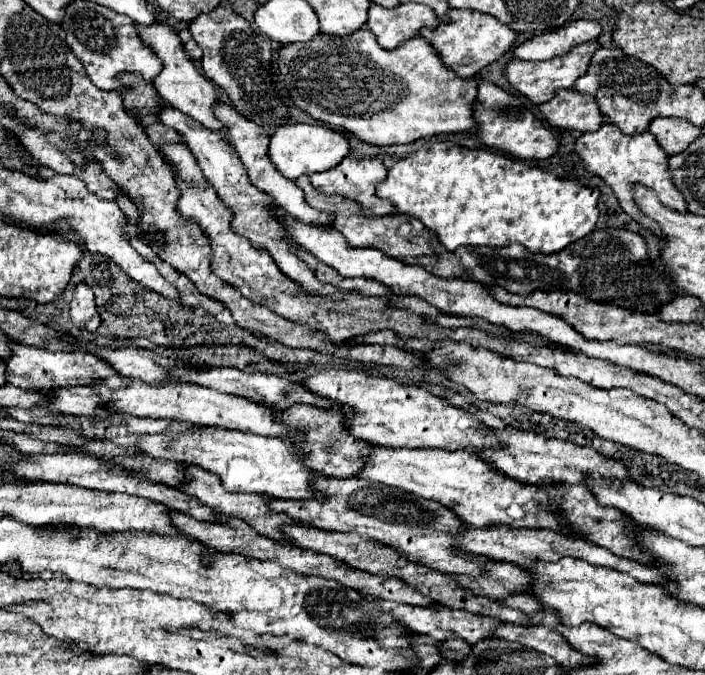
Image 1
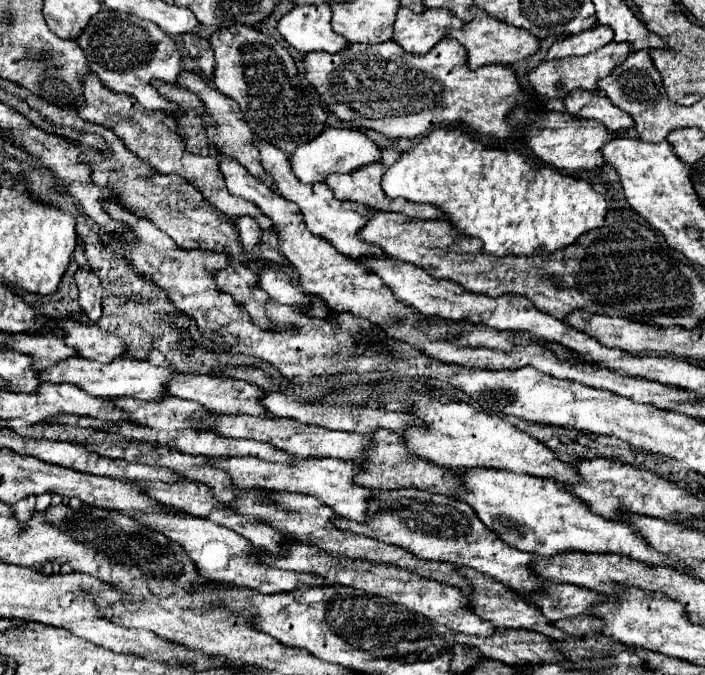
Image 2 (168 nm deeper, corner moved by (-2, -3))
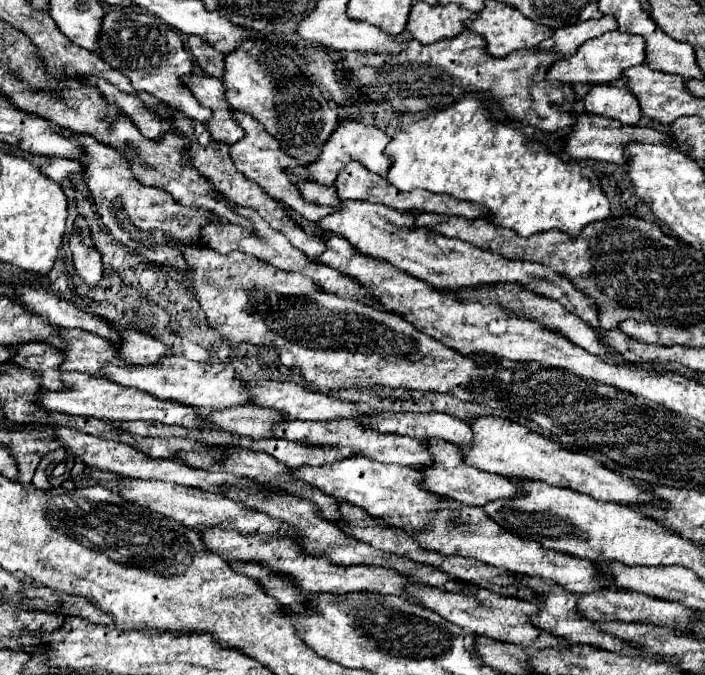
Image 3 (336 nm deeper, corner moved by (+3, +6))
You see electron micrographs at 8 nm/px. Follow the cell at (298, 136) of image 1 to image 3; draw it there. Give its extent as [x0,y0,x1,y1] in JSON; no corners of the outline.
[305,121,391,185]

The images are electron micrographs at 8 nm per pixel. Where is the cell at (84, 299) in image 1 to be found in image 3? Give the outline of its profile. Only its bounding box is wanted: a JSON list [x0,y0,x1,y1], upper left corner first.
[69,229,103,285]

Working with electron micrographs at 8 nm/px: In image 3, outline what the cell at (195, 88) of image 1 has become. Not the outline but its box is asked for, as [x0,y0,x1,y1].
[229,109,333,221]

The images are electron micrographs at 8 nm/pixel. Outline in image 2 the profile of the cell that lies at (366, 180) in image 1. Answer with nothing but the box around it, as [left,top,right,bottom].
[326,162,444,218]

